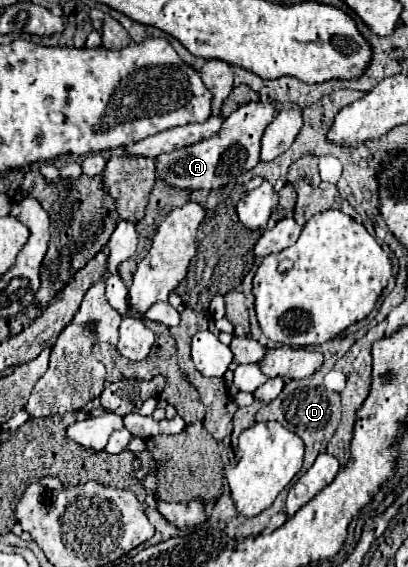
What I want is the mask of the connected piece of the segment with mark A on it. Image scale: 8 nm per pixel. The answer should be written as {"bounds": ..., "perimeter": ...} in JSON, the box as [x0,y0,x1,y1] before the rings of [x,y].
{"bounds":[156,102,276,190],"perimeter":[[[250,102],[224,118],[222,128],[198,144],[162,154],[156,158],[156,174],[172,188],[180,190],[216,190],[236,180],[240,174],[252,170],[260,160],[260,138],[272,122],[276,110],[272,104]]]}

